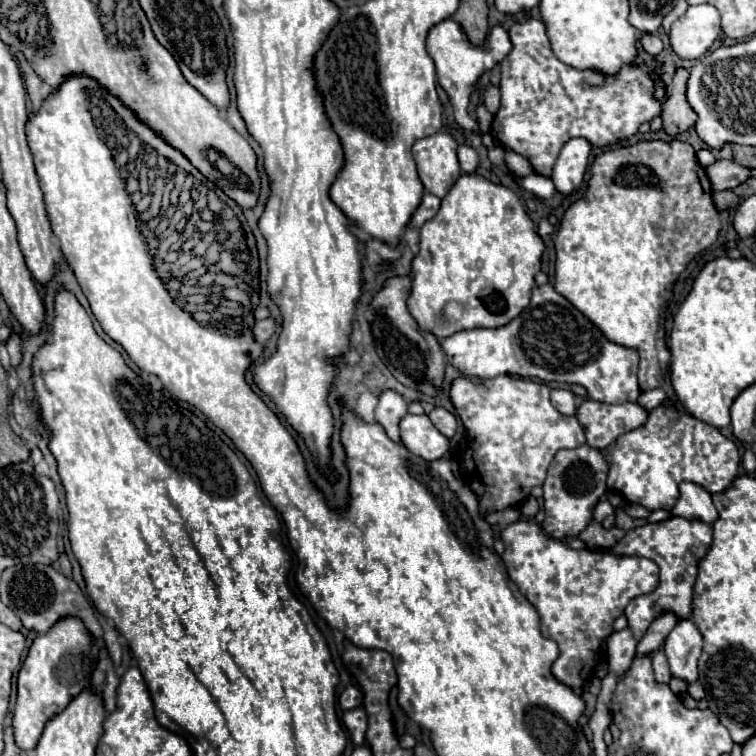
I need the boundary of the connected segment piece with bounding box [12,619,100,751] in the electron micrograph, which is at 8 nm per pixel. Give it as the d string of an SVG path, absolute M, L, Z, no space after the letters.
M60 619L52 631L38 635L28 651L18 673L18 699L14 707L14 739L24 751L34 749L44 725L48 723L46 709L56 705L62 711L76 695L90 687L92 673L96 669L96 657L100 657L100 647L92 633L80 623L80 619Z

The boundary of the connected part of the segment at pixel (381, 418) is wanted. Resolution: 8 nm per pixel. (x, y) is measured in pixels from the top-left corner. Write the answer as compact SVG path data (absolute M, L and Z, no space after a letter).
M390 389L380 395L380 401L376 405L376 423L380 423L384 427L386 435L394 443L400 443L398 423L406 413L408 413L408 403L404 401L402 395L398 395L396 391L390 391Z

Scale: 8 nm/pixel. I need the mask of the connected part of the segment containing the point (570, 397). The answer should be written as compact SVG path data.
M552 389L550 391L552 405L564 413L564 415L574 415L576 413L576 403L574 403L574 393L568 389Z

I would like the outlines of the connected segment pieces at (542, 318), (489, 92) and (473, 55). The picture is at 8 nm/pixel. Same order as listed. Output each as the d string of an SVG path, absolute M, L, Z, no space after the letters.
M552 283L542 287L534 287L530 305L508 325L500 329L470 329L458 331L440 341L444 353L448 355L454 369L458 369L464 377L480 377L490 379L498 375L520 375L520 377L538 377L542 381L556 381L556 383L578 383L588 391L588 397L602 403L626 403L638 401L640 387L638 387L638 353L634 349L620 347L610 343L568 299L556 293Z
M488 87L486 89L486 93L484 93L484 105L486 105L486 109L492 113L492 115L496 115L496 111L498 111L498 107L500 107L500 91L498 91L498 87Z
M446 19L438 25L434 25L428 33L426 49L428 49L428 55L432 57L432 61L436 65L438 83L450 97L450 103L454 107L456 123L466 131L478 131L478 123L474 119L470 119L470 115L466 113L466 107L468 107L468 101L470 101L470 93L472 93L476 81L482 77L482 73L492 69L496 65L496 61L502 61L506 57L508 37L504 37L504 35L508 35L508 33L500 25L494 27L494 47L480 49L468 41L464 29L452 19Z

